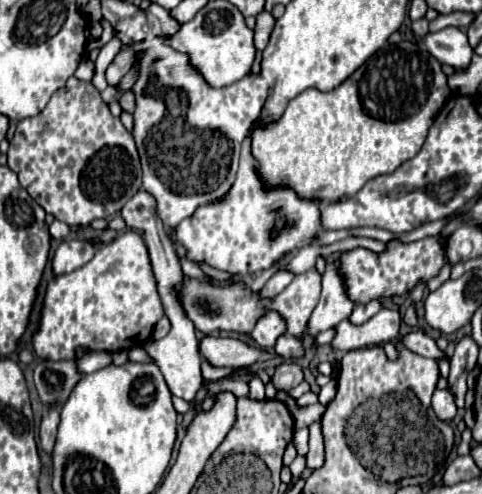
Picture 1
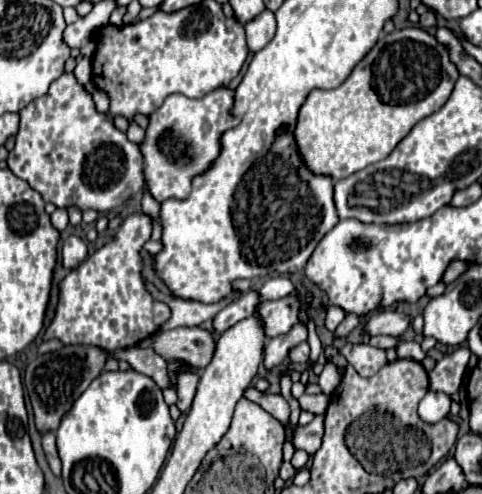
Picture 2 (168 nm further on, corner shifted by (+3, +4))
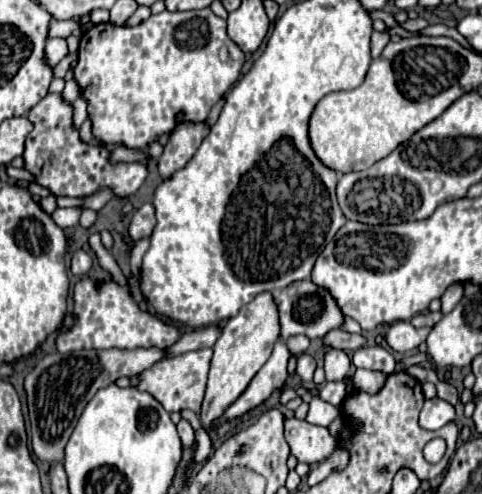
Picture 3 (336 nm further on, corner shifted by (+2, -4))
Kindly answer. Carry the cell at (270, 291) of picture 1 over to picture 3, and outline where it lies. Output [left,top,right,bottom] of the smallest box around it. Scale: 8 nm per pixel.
[167,326,221,356]

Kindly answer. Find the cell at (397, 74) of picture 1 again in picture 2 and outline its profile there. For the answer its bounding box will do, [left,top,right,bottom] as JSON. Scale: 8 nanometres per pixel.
[294,26,460,180]

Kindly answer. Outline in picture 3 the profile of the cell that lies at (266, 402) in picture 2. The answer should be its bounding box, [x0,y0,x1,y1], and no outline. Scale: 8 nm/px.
[285,418,337,464]

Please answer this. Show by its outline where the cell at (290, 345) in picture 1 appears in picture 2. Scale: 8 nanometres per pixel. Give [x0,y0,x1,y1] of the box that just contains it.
[288,342,310,364]

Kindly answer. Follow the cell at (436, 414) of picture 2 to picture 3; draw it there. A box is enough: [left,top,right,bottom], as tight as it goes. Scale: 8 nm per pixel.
[419,398,455,430]

